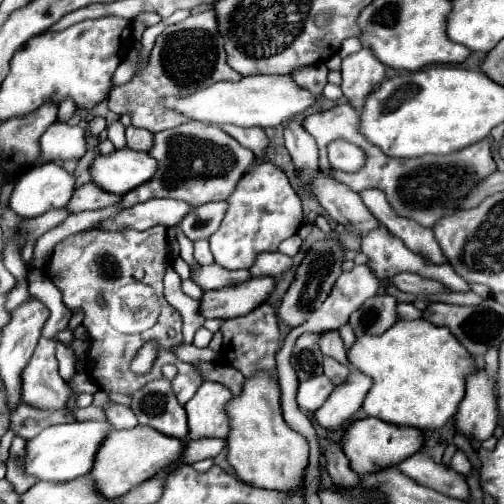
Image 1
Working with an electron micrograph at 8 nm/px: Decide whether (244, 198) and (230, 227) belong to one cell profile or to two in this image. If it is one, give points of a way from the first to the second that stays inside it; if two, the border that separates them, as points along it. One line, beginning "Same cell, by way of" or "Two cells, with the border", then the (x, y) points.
Same cell, by way of (236, 202)

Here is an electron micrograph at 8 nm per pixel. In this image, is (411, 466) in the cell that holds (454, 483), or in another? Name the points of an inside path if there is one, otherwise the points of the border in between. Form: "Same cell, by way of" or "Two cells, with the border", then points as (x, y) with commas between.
Same cell, by way of (433, 476)

